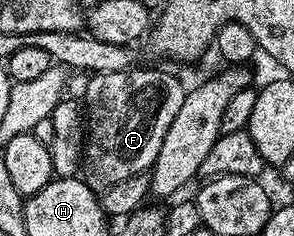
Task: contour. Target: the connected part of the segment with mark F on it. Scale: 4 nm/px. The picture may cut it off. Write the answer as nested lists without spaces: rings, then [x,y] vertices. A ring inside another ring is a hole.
[[[131,69],[120,72],[102,72],[89,76],[84,98],[84,123],[88,130],[84,135],[82,166],[80,175],[89,187],[105,189],[124,181],[124,177],[149,172],[160,153],[165,133],[172,119],[183,104],[187,88],[174,75],[166,71],[138,71]]]

